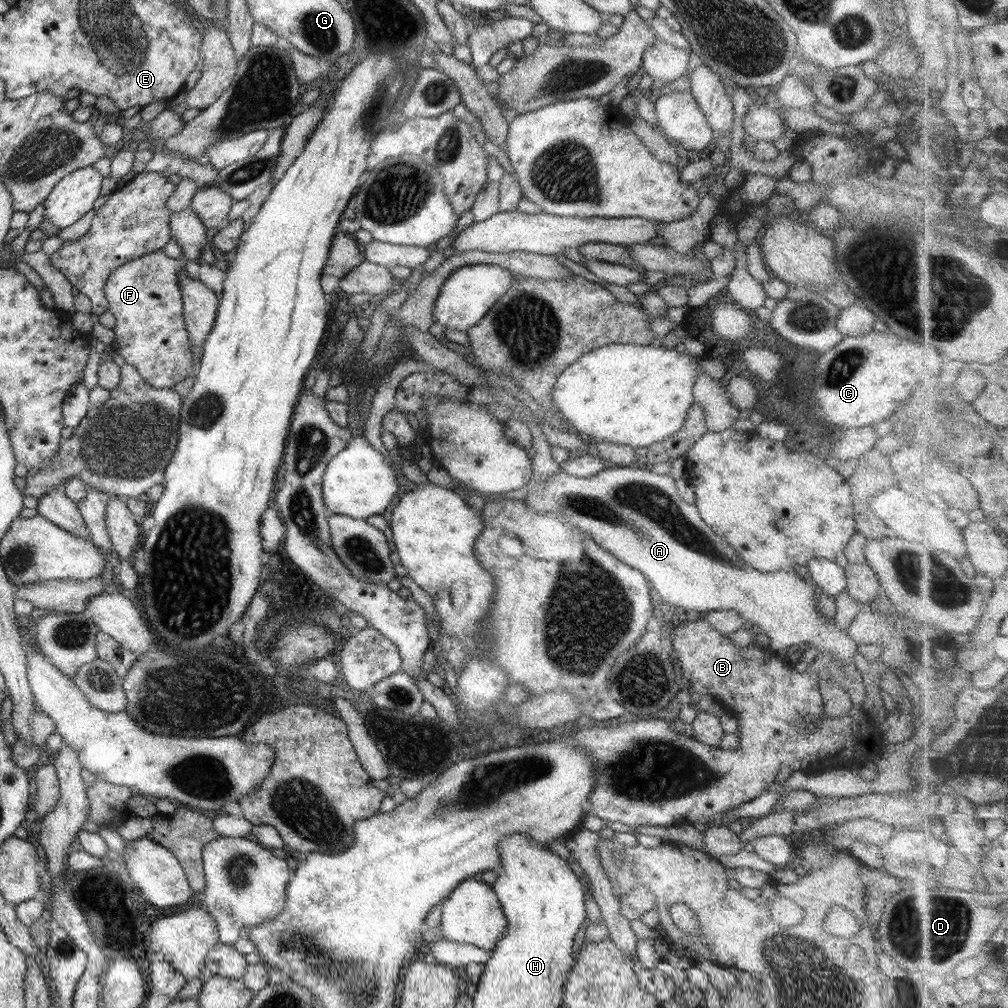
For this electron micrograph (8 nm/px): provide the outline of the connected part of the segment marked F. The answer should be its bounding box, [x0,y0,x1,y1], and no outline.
[103,249,193,389]

